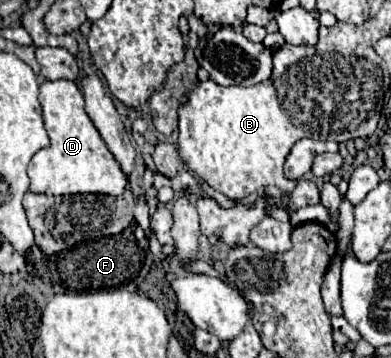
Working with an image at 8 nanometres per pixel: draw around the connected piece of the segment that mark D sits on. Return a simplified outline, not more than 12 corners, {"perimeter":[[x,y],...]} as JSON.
{"perimeter":[[44,81],[50,147],[30,191],[120,195],[128,179],[74,81]]}

